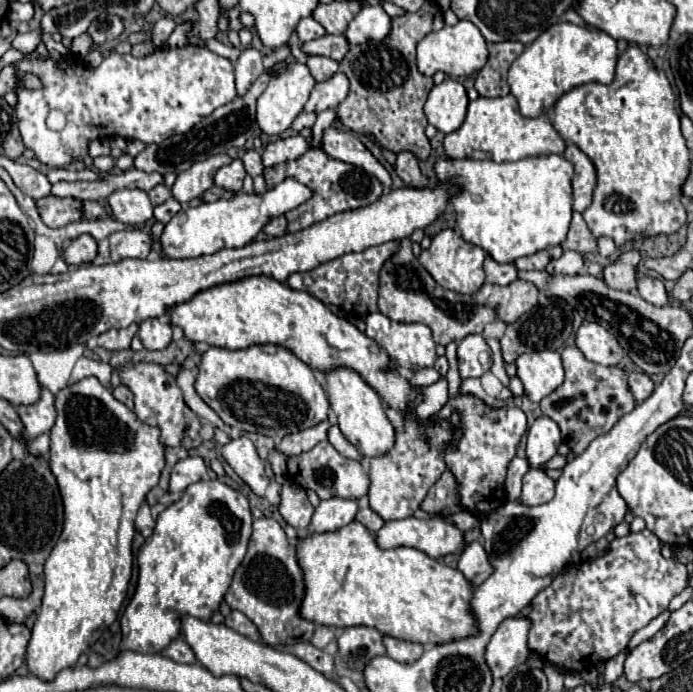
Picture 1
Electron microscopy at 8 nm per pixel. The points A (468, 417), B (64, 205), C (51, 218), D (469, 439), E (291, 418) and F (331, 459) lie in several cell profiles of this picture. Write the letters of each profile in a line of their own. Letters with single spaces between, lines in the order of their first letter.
A D
B C
E
F

